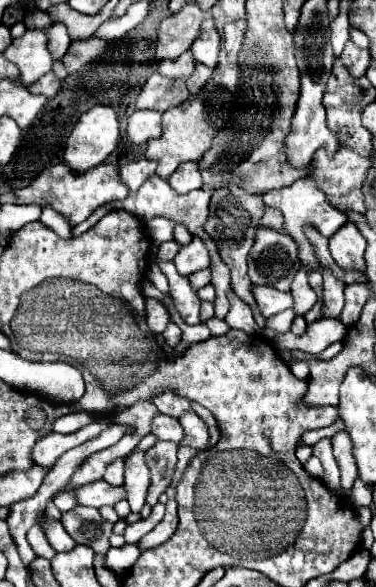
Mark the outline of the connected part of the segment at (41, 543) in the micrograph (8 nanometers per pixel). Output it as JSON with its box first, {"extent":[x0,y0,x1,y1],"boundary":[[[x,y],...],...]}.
{"extent":[27,525,55,561],"boundary":[[[33,525],[33,527],[29,529],[27,541],[29,541],[31,549],[33,549],[39,557],[45,557],[45,559],[49,559],[49,561],[55,557],[55,551],[53,551],[53,547],[49,545],[49,541],[47,541],[47,537],[45,537],[45,533],[43,533],[43,529],[41,529],[39,525]]]}

